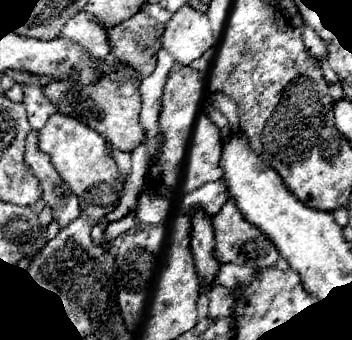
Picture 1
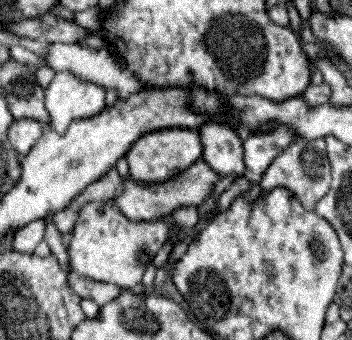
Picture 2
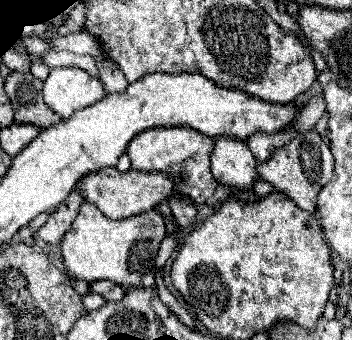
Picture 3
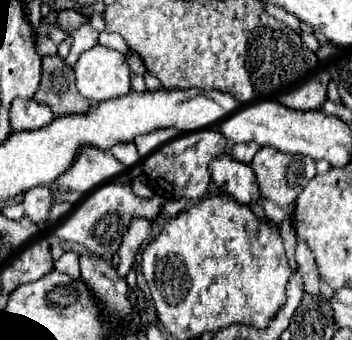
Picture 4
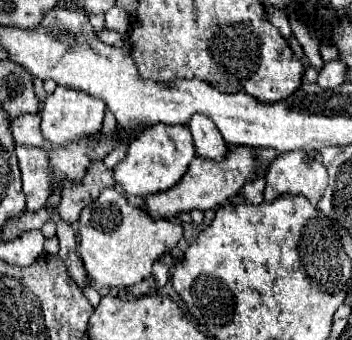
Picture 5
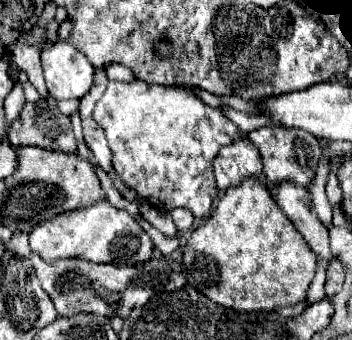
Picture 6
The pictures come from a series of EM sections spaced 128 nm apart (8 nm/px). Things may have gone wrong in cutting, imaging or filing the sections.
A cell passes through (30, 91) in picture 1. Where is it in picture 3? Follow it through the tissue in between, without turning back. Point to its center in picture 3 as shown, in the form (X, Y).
(58, 225)

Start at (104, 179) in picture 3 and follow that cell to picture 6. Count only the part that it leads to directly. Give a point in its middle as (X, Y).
(47, 182)

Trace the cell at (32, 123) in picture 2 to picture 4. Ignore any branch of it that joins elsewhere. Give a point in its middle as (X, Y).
(27, 115)

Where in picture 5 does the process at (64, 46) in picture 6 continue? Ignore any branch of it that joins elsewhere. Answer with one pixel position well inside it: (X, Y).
(70, 115)

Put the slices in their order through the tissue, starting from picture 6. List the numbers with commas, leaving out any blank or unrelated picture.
6, 1, 4, 3, 2, 5

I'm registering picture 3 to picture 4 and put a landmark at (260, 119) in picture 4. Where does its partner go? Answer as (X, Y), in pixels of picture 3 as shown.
(258, 112)

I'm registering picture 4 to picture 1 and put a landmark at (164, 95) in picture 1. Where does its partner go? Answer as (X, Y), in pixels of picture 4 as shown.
(116, 129)

